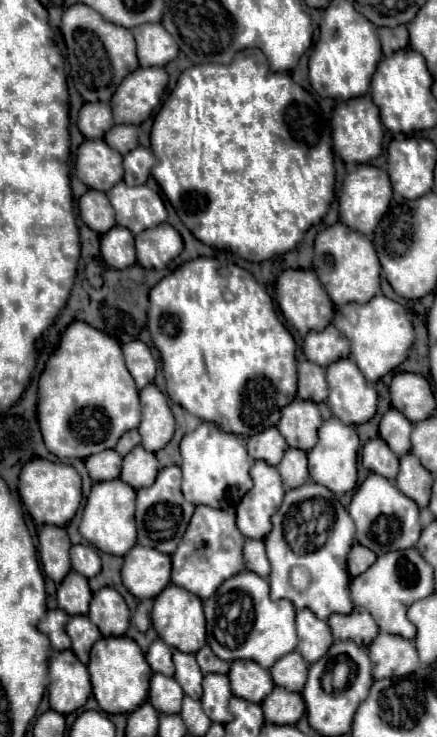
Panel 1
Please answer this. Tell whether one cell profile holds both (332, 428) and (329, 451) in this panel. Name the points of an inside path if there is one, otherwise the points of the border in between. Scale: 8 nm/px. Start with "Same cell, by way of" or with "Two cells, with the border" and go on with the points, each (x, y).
Same cell, by way of (338, 453)

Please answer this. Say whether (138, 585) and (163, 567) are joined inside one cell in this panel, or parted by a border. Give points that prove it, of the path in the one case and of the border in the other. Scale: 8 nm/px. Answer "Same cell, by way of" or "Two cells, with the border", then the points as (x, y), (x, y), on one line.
Same cell, by way of (154, 582)

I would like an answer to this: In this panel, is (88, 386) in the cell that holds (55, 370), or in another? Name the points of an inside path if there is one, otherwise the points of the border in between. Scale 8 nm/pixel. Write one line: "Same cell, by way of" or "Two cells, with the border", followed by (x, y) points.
Same cell, by way of (66, 364)

